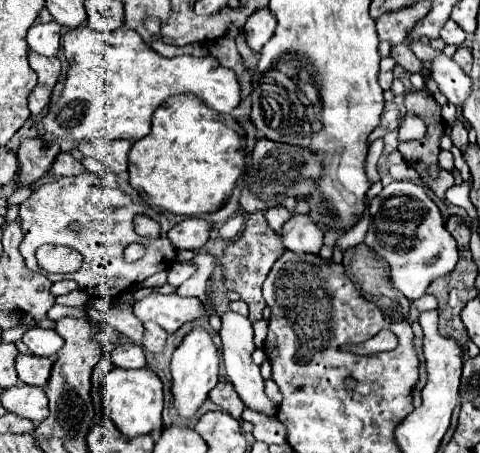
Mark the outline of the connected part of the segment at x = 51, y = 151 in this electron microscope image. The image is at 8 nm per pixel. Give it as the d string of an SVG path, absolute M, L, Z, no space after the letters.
M27 138L17 150L17 160L21 164L19 184L33 184L45 176L45 170L51 168L55 156L61 152L57 142L45 144L43 138Z

